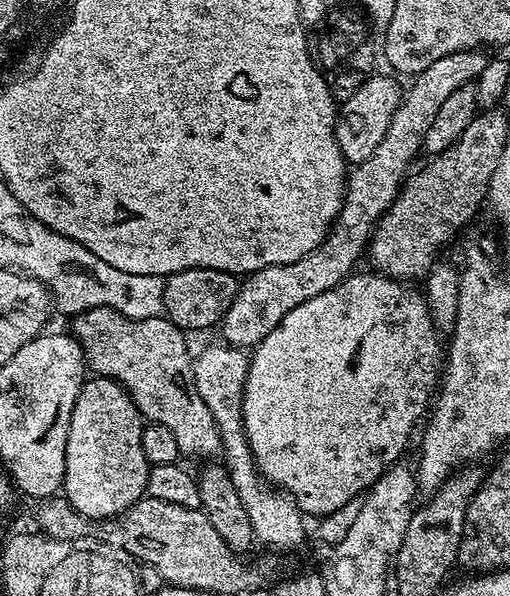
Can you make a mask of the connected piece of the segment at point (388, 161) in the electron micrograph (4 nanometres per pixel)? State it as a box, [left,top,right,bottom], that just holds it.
[222,49,488,349]

